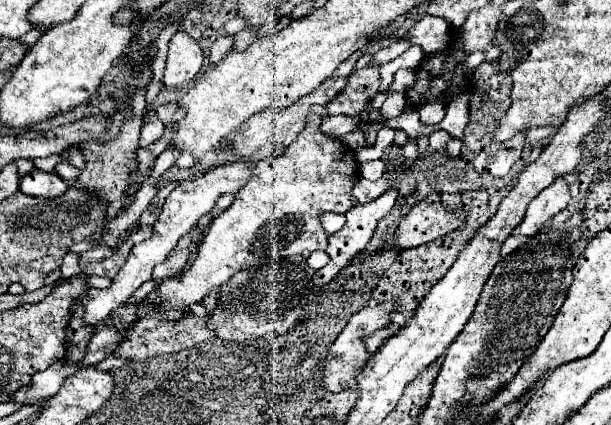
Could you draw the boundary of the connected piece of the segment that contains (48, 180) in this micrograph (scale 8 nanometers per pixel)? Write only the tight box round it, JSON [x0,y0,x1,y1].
[20,170,68,198]

